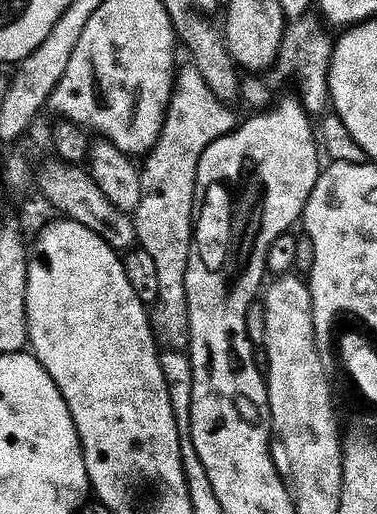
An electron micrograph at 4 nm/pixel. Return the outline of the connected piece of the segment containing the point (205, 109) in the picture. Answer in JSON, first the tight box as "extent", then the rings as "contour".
{"extent":[132,64,235,351],"contour":[[[186,64],[178,69],[175,74],[175,91],[169,104],[169,112],[165,116],[165,128],[161,131],[161,139],[154,147],[153,153],[143,164],[141,175],[141,199],[137,209],[132,211],[133,227],[137,233],[137,242],[140,249],[151,256],[155,263],[155,273],[159,279],[159,292],[157,300],[151,310],[151,325],[153,337],[157,340],[158,347],[167,350],[184,351],[189,345],[189,317],[187,316],[187,256],[189,246],[193,243],[193,224],[195,221],[195,195],[199,190],[197,180],[197,165],[202,152],[215,140],[219,140],[229,133],[235,126],[233,114],[225,107],[226,103],[217,97],[211,90],[207,80],[203,78],[197,67]]]}

